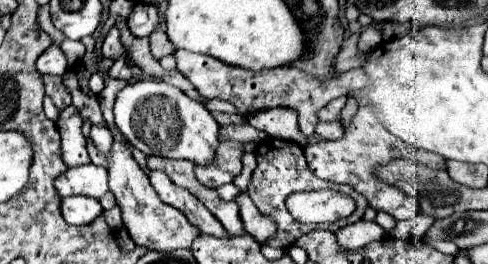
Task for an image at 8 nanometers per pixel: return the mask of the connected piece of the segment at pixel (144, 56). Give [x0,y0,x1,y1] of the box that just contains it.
[115,20,171,80]

